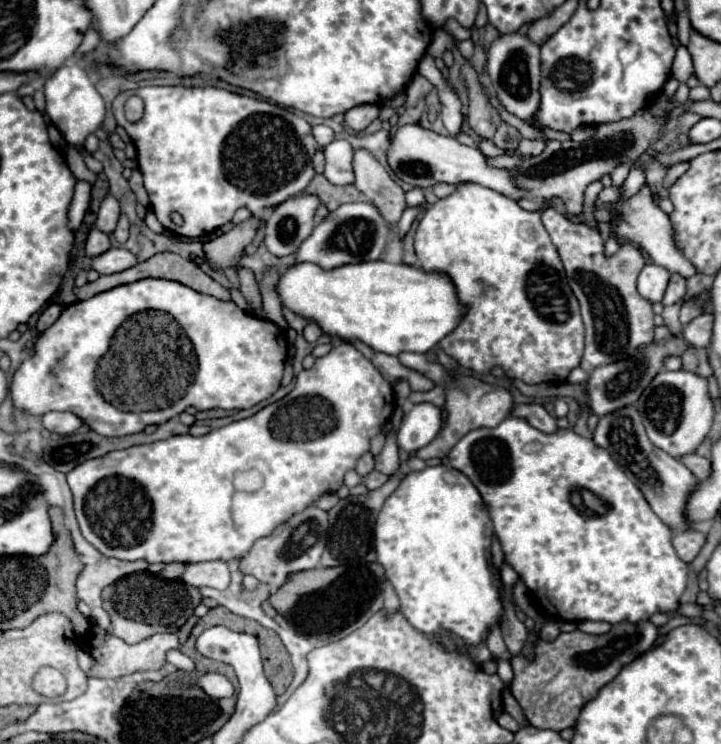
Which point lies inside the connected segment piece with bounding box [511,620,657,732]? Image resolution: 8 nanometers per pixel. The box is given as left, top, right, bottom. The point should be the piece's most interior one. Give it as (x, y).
(552, 688)

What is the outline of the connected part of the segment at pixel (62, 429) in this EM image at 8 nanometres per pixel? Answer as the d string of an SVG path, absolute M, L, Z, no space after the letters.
M47 412L41 416L43 426L55 434L73 434L83 422L71 412Z

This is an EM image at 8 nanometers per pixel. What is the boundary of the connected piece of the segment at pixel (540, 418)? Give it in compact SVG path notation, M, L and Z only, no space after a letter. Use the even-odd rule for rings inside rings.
M517 404L517 406L513 406L511 416L525 418L531 426L535 426L541 432L557 430L557 420L541 404Z

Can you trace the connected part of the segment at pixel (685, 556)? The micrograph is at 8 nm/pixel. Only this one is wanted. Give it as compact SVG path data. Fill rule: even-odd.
M689 528L689 530L683 530L683 532L677 532L675 536L673 536L673 548L675 548L675 552L677 552L677 556L683 560L683 562L693 562L693 558L699 554L699 550L703 548L703 544L705 544L705 534L703 532L697 532L697 530L693 530L693 528Z

